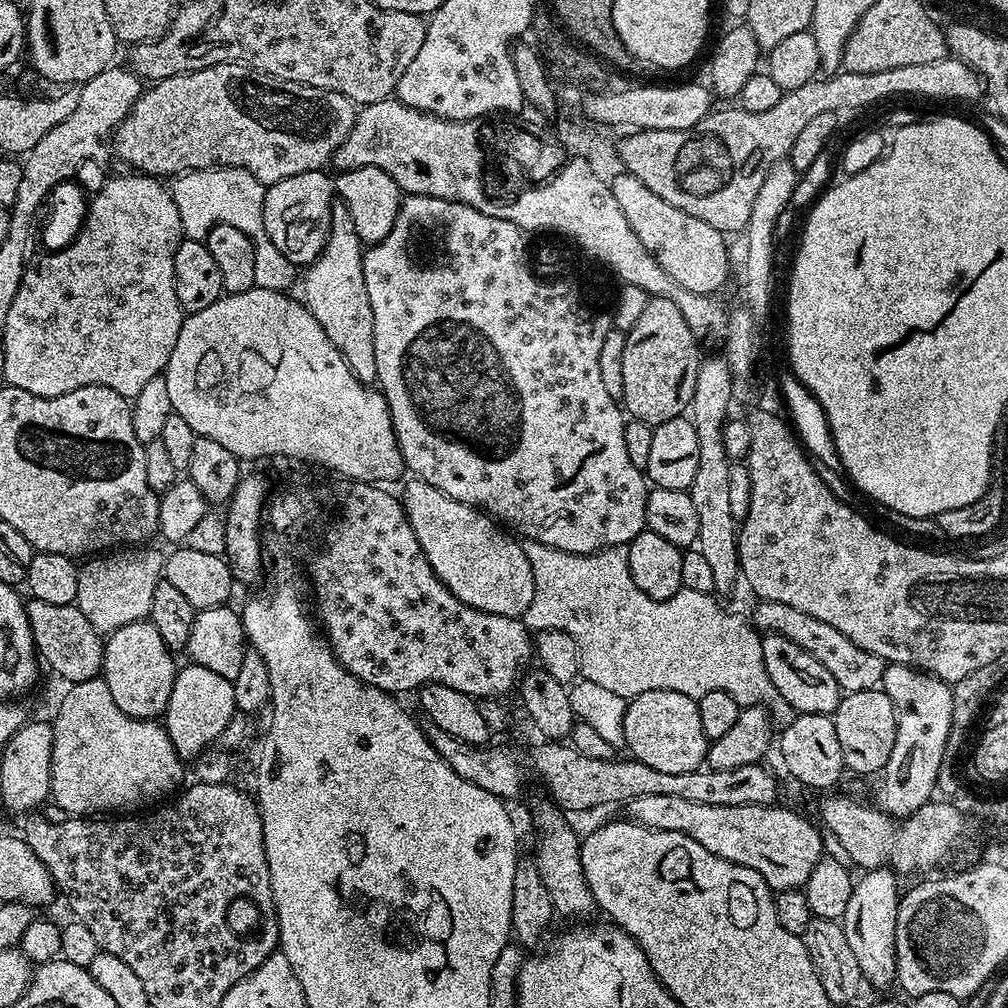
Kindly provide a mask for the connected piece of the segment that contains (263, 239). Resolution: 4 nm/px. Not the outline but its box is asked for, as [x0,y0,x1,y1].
[170,168,297,292]

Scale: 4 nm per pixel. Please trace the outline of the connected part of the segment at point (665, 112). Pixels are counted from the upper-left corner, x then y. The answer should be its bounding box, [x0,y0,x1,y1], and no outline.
[578,84,713,130]

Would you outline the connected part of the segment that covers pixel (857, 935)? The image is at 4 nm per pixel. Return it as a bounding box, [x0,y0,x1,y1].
[842,868,902,988]

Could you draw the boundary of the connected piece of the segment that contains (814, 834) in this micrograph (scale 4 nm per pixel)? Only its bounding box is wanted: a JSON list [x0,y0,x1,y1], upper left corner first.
[626,794,826,892]

